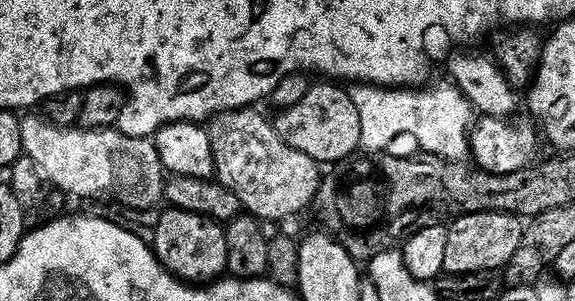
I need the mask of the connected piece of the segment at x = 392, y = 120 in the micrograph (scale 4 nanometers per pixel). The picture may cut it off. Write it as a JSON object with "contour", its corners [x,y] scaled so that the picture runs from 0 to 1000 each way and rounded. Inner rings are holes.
{"contour":[[[751,276],[727,299],[654,292],[649,279],[616,282],[609,309],[614,352],[621,352],[621,382],[628,392],[626,495],[638,512],[666,512],[683,458],[718,445],[741,515],[793,538],[810,535],[819,515],[823,355],[790,276],[776,276]]]}

